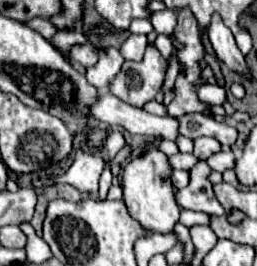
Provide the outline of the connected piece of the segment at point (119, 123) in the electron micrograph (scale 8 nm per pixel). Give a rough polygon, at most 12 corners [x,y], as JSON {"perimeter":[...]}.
{"perimeter":[[111,92],[93,118],[131,134],[179,138],[175,118],[147,114]]}

